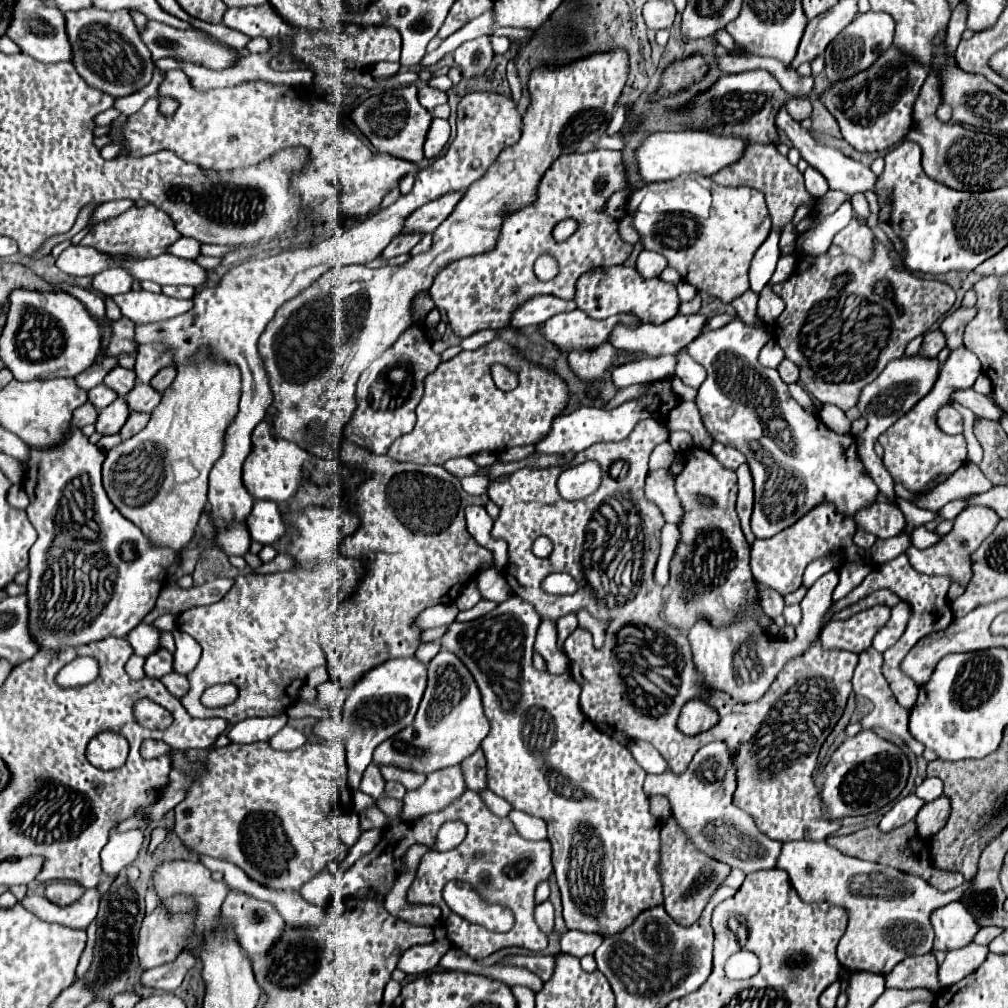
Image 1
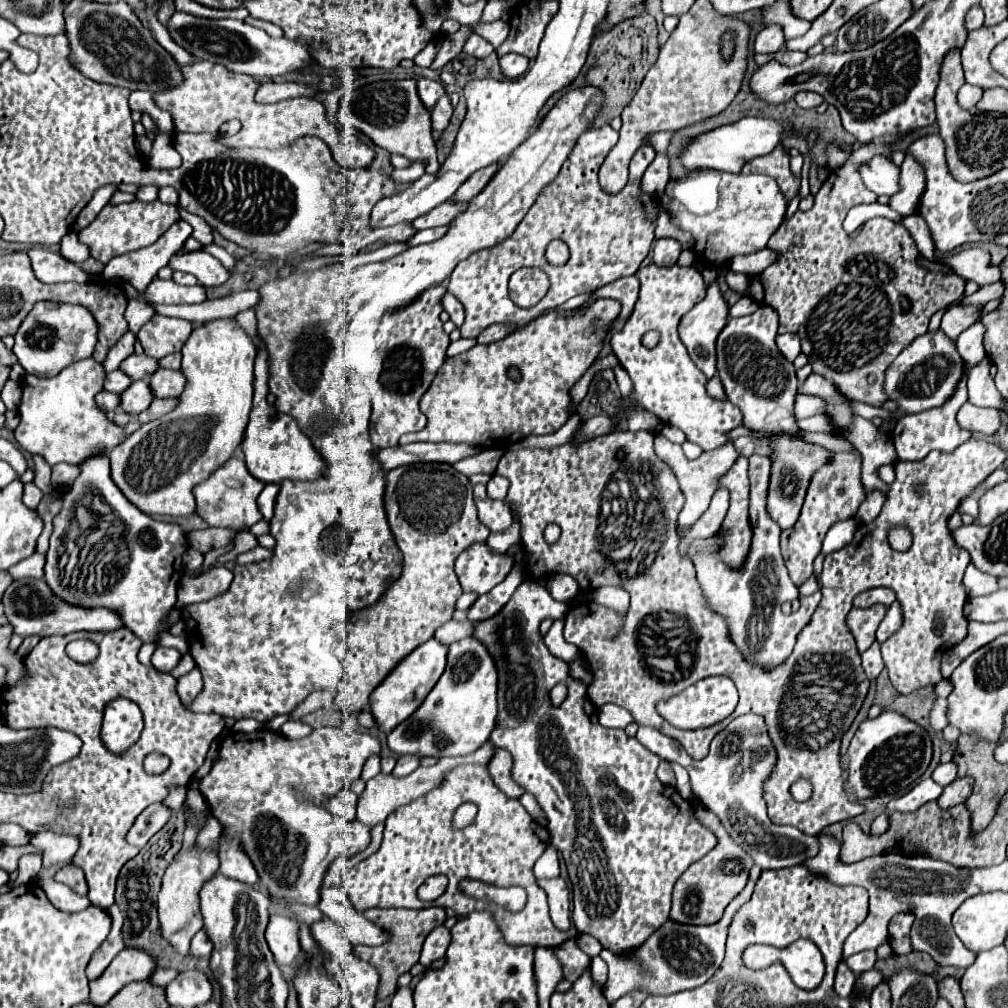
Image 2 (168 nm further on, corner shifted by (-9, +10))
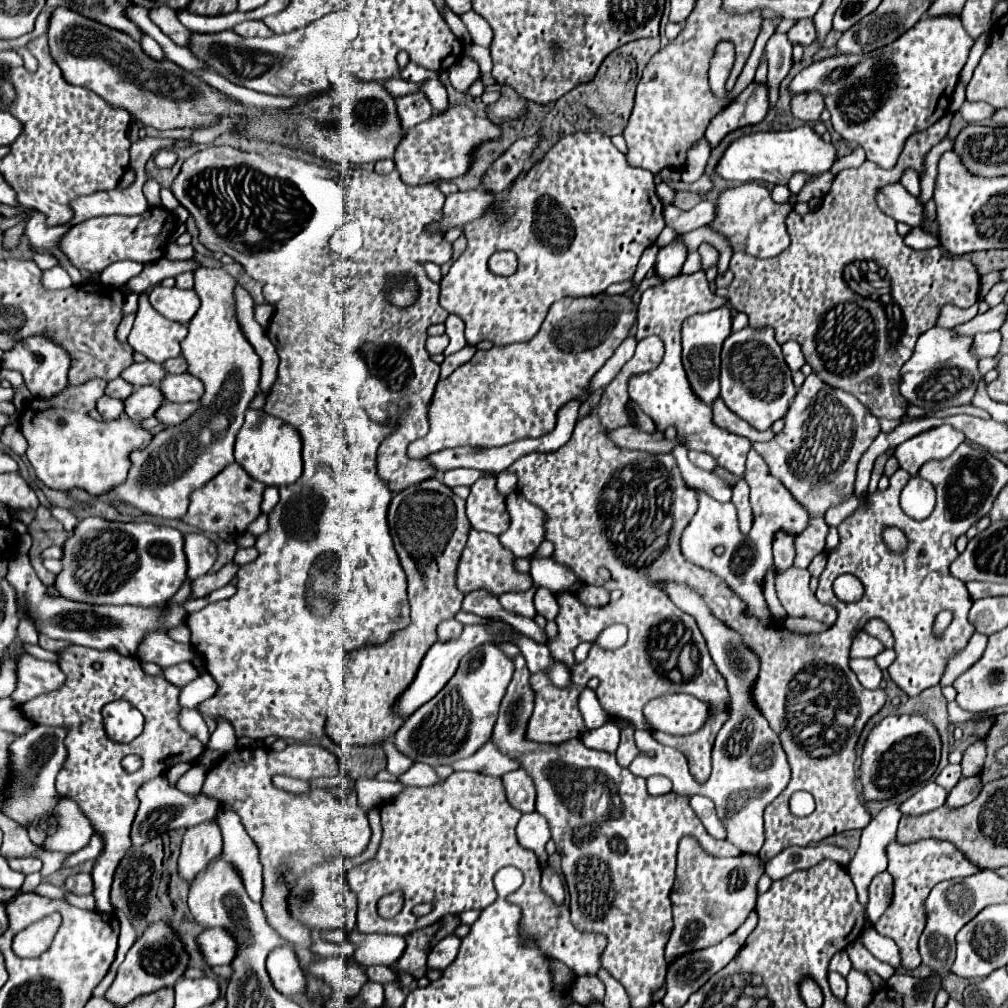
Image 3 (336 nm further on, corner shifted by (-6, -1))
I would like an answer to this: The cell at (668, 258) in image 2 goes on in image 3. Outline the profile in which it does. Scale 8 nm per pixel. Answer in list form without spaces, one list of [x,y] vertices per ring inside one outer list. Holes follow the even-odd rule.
[[[672,242],[672,244],[664,246],[664,248],[660,248],[658,258],[656,258],[656,266],[654,266],[658,278],[668,280],[668,278],[680,274],[686,256],[688,256],[686,246],[678,244],[678,242]]]

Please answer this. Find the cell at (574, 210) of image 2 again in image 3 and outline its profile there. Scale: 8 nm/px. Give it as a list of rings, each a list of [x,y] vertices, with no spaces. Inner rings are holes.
[[[576,132],[572,136],[564,136],[558,144],[552,146],[552,150],[540,160],[536,162],[530,172],[526,172],[524,180],[516,180],[516,184],[510,188],[508,192],[508,198],[502,206],[502,210],[506,210],[508,214],[508,220],[504,224],[498,224],[496,222],[496,216],[494,214],[486,214],[470,224],[464,226],[464,234],[468,238],[468,246],[466,250],[462,252],[462,256],[452,264],[450,272],[442,278],[440,282],[440,304],[444,310],[448,310],[450,314],[456,314],[464,320],[466,324],[466,342],[470,346],[476,346],[478,342],[482,340],[490,340],[494,342],[496,346],[506,346],[506,344],[518,344],[518,342],[528,342],[536,336],[536,332],[540,330],[542,322],[544,322],[544,316],[548,314],[548,308],[552,302],[556,300],[562,300],[562,298],[580,298],[580,296],[596,296],[600,292],[604,292],[610,284],[618,284],[618,282],[628,282],[632,280],[634,272],[636,272],[636,266],[638,266],[638,260],[642,256],[642,252],[646,248],[650,248],[658,234],[664,230],[664,218],[662,218],[662,202],[660,198],[656,196],[656,184],[654,184],[654,174],[644,170],[644,168],[632,168],[628,166],[624,154],[610,142],[608,136],[600,134],[600,132]],[[498,250],[514,250],[514,254],[518,256],[518,270],[512,274],[512,276],[496,276],[492,272],[488,272],[488,258],[498,252]]]

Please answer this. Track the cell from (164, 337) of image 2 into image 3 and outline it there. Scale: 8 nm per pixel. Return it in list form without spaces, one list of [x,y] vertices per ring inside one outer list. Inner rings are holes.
[[[140,294],[140,308],[128,336],[128,344],[152,362],[166,362],[180,356],[180,342],[186,338],[186,326],[160,316],[148,302],[148,294]]]

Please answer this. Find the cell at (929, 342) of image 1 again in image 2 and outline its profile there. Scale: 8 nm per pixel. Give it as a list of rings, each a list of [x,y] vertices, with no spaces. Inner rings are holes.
[[[957,303],[957,305],[949,307],[947,313],[943,315],[941,329],[945,331],[947,337],[957,339],[967,327],[971,327],[979,319],[981,309],[983,309],[983,305],[963,305],[963,303]]]

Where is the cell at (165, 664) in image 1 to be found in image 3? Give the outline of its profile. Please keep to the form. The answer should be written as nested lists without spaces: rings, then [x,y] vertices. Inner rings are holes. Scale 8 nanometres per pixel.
[[[184,662],[184,664],[176,664],[172,668],[164,668],[162,674],[174,686],[184,686],[184,684],[192,682],[198,676],[198,672],[194,670],[192,662]]]

